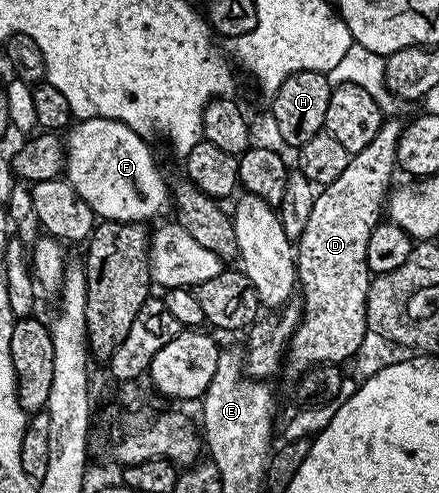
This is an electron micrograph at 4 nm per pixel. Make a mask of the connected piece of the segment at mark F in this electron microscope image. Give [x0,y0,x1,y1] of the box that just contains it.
[66,118,170,223]

